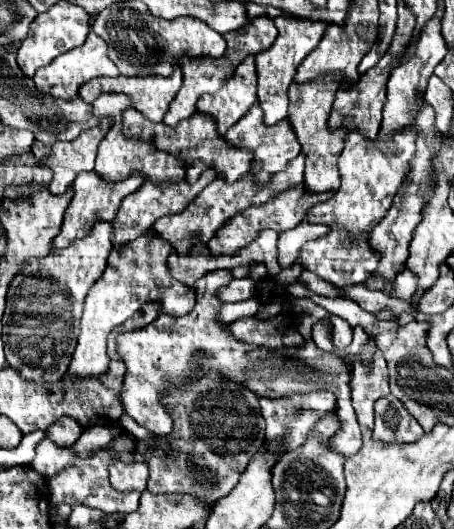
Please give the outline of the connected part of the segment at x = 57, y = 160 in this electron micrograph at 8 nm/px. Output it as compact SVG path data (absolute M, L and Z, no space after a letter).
M102 119L96 127L84 131L82 135L78 135L78 139L72 139L70 143L44 145L34 141L32 153L42 165L48 165L54 171L54 179L50 181L50 191L54 195L64 193L80 171L94 169L94 155L100 141L110 131L110 125L110 119Z

